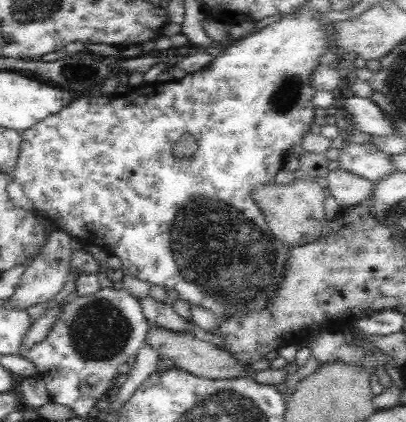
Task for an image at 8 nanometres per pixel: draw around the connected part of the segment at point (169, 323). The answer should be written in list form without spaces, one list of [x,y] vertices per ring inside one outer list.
[[[150,295],[137,299],[149,325],[161,326],[171,331],[187,333],[185,329],[185,322],[187,320],[177,315],[171,305],[158,302]]]

